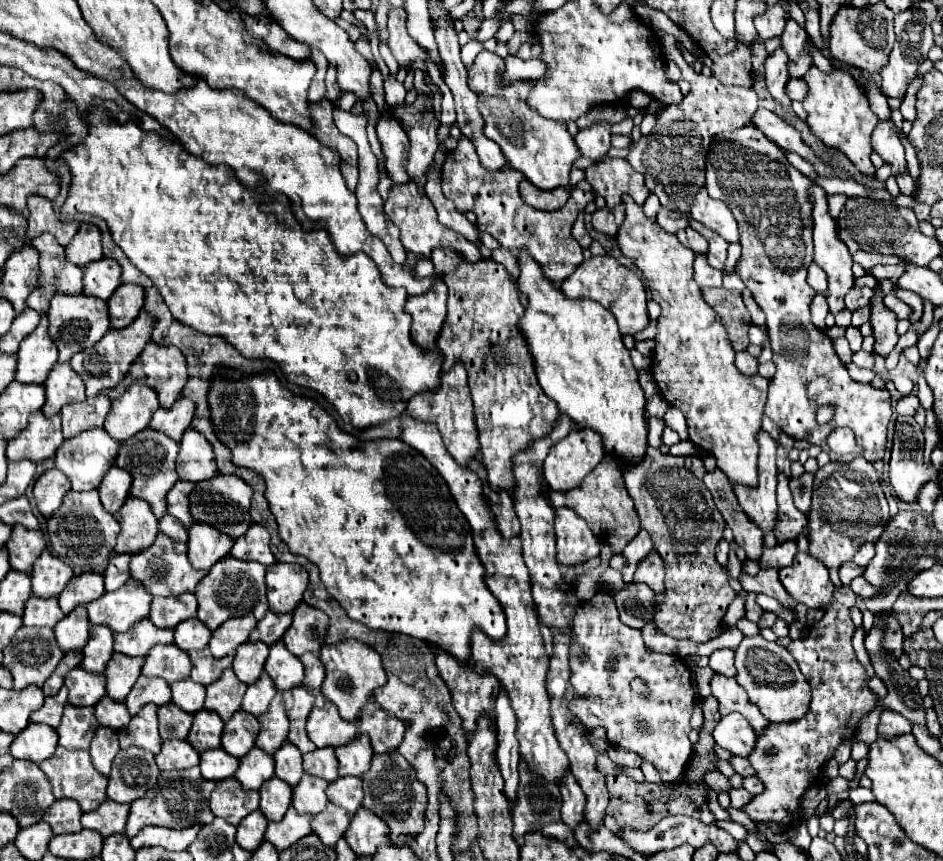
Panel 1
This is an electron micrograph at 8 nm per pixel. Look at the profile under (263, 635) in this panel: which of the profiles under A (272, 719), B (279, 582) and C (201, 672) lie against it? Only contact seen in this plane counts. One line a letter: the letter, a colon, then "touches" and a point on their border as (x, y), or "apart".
A: apart
B: touches (279, 613)
C: apart

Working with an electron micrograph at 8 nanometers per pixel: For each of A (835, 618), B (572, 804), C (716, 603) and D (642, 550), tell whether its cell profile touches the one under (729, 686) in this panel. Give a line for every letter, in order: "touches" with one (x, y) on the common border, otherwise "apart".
A: touches (764, 730)
B: apart
C: apart
D: apart

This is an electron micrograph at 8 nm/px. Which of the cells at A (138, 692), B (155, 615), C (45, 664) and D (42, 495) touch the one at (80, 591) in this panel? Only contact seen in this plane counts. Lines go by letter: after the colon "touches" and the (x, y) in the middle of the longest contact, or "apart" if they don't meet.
A: apart
B: apart
C: apart
D: apart

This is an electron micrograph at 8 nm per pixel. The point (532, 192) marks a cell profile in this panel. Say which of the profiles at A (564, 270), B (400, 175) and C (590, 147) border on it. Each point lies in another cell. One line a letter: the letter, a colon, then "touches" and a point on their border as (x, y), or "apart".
A: touches (531, 205)
B: apart
C: apart

